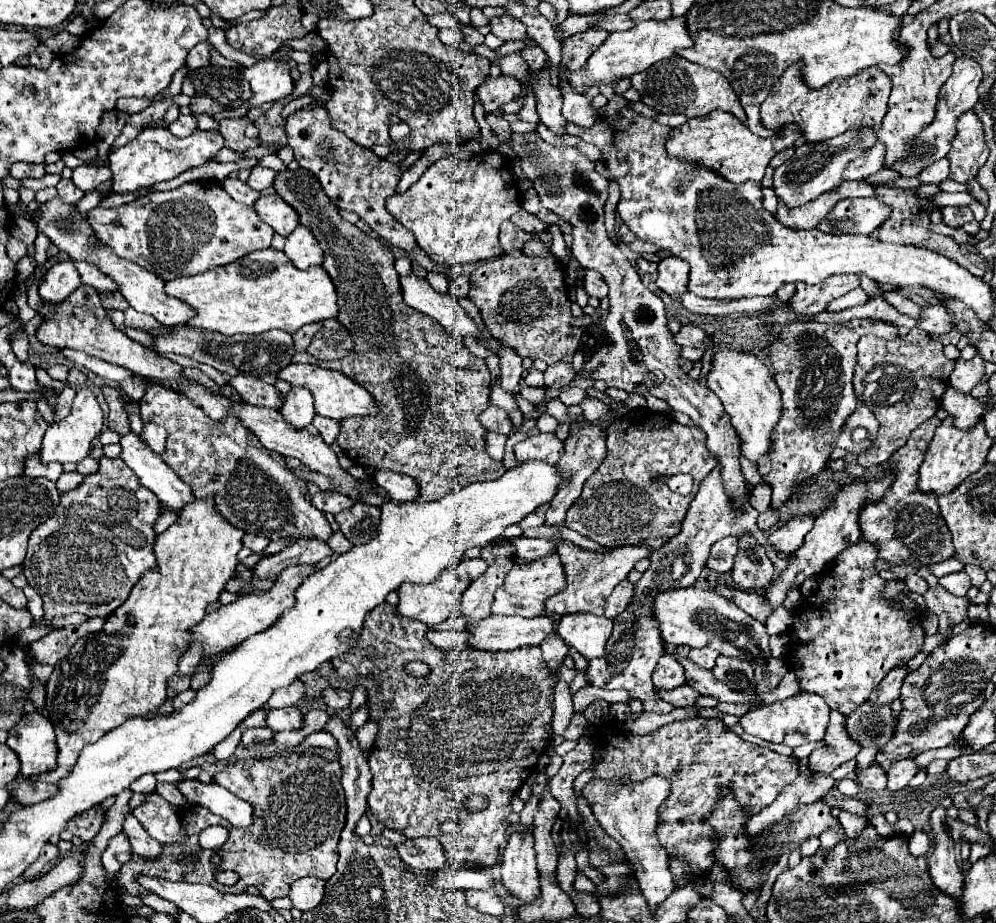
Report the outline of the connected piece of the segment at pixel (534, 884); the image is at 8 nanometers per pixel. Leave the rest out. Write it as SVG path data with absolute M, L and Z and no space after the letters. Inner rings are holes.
M514 831L508 837L502 857L502 885L524 903L534 901L540 895L540 875L530 831Z

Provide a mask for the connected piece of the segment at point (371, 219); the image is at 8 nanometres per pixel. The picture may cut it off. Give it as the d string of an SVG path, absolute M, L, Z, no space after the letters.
M304 107L290 115L286 121L286 137L300 167L312 171L318 177L326 195L338 209L358 213L358 217L366 221L384 241L404 249L406 253L418 247L414 235L406 231L406 227L400 225L394 217L390 217L386 209L386 199L394 195L402 177L400 165L392 165L386 159L376 157L370 149L358 147L354 141L350 141L342 131L332 129L328 111L324 107Z

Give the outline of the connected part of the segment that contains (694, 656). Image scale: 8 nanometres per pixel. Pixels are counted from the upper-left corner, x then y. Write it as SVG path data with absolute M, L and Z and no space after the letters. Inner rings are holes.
M704 647L704 649L692 649L688 657L690 657L694 663L698 663L700 667L704 667L704 669L712 669L718 655L720 655L720 653L714 653L714 649L706 649L706 647Z

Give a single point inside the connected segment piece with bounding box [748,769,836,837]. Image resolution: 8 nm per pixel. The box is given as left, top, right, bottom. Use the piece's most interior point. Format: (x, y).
(806, 788)

